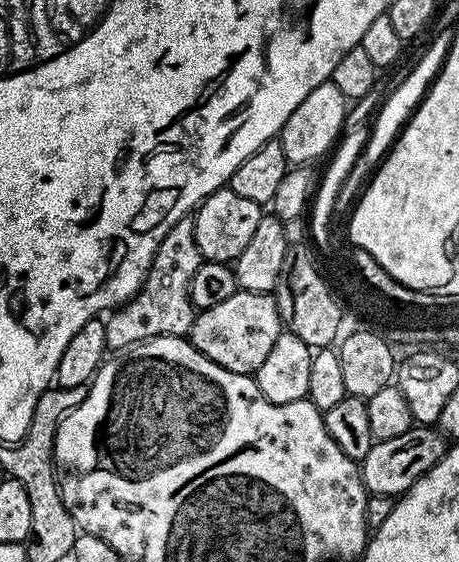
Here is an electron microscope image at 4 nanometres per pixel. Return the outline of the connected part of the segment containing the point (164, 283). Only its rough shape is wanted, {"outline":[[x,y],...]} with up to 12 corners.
{"outline":[[178,221],[143,286],[106,318],[108,350],[187,337],[191,280],[201,264],[194,227]]}

